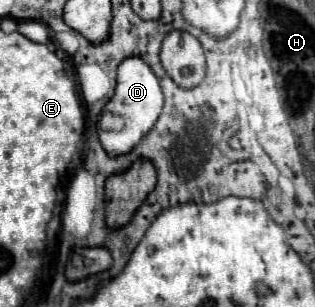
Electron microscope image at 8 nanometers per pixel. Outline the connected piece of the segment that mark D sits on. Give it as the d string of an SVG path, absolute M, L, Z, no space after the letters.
M141 57L123 59L119 69L117 69L115 95L109 99L107 109L113 111L113 113L119 113L125 119L125 127L121 131L103 131L103 129L99 129L99 141L105 147L105 151L109 155L129 153L139 143L139 139L145 137L151 131L151 127L159 119L161 107L163 107L163 93L161 93L161 87L159 87L159 79L155 77L149 63L143 61Z

